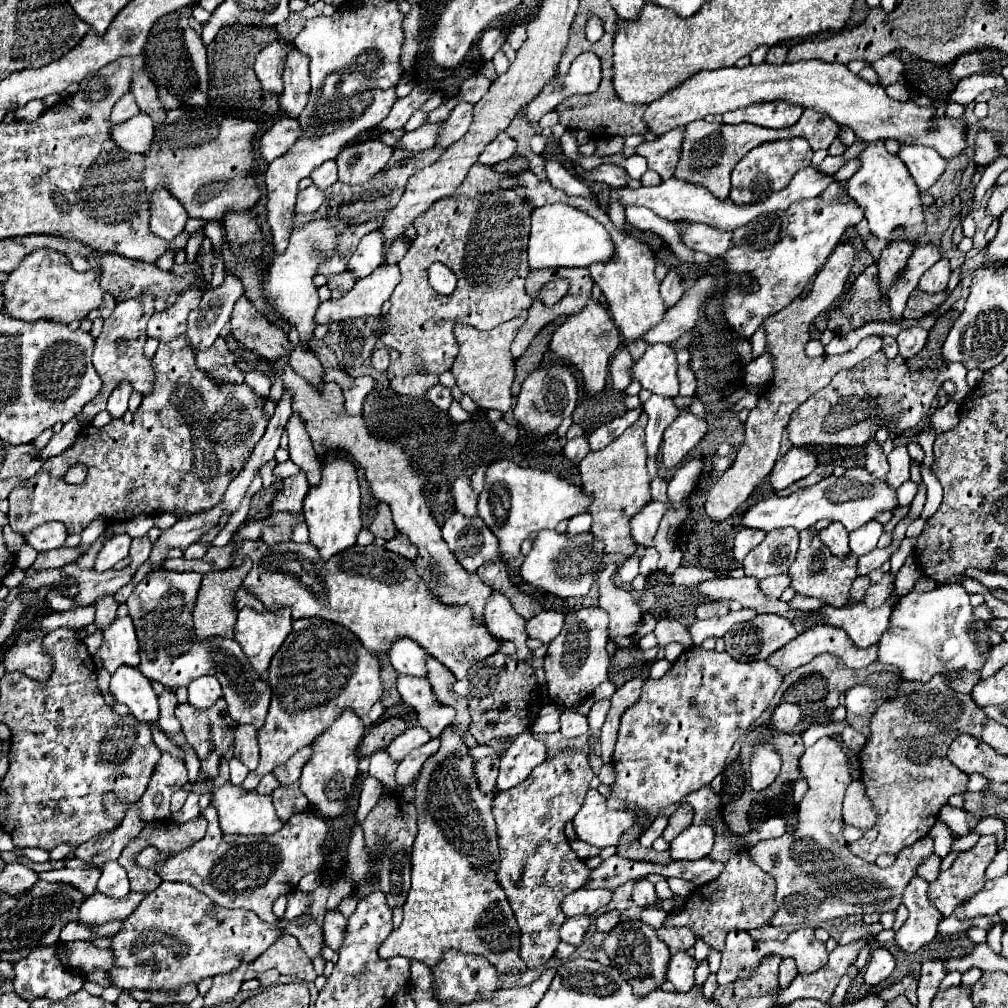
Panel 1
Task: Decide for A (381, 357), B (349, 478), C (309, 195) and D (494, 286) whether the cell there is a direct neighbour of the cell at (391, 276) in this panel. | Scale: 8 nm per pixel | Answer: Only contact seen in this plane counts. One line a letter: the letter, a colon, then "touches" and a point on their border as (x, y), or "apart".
A: apart
B: apart
C: apart
D: touches (399, 281)

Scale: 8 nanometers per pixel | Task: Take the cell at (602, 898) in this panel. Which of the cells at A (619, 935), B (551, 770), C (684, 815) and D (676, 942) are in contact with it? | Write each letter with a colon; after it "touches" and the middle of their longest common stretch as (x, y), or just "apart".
A: apart
B: touches (564, 897)
C: apart
D: apart

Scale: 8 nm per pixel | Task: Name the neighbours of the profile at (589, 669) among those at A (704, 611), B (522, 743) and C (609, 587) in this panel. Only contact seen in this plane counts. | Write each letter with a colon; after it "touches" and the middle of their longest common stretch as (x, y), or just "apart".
A: apart
B: apart
C: touches (608, 619)

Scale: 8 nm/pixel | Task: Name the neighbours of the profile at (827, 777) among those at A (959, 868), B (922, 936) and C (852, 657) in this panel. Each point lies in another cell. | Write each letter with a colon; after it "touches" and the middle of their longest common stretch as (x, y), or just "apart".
A: apart
B: touches (904, 887)
C: apart

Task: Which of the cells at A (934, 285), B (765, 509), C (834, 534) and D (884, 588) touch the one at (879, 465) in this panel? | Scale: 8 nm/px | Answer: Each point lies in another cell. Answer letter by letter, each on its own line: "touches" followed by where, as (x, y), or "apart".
A: apart
B: touches (873, 474)
C: apart
D: apart

